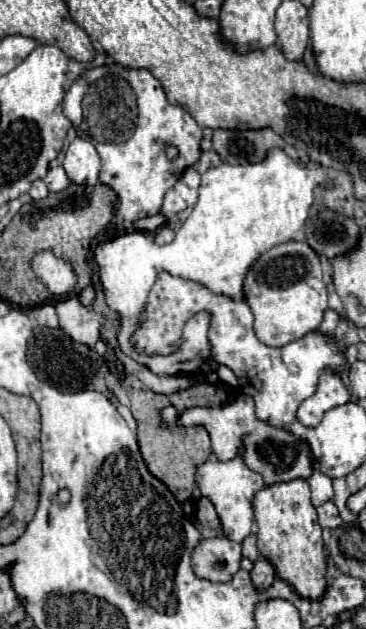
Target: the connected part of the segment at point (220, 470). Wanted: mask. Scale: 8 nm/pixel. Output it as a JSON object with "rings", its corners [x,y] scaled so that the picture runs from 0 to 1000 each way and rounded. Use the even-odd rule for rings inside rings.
{"rings":[[[658,712],[648,719],[648,725],[637,731],[620,731],[620,734],[598,734],[598,731],[577,728],[560,738],[549,738],[533,750],[538,773],[544,773],[549,785],[582,798],[582,804],[593,808],[593,817],[604,824],[604,833],[609,833],[609,849],[637,862],[664,862],[664,855],[686,849],[686,843],[697,836],[691,789],[713,776],[724,776],[713,754],[702,754],[669,741],[664,719],[669,719],[669,712]]]}

